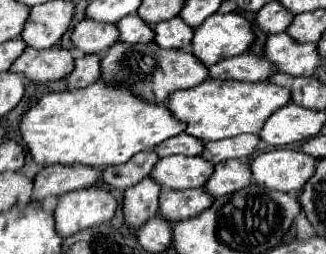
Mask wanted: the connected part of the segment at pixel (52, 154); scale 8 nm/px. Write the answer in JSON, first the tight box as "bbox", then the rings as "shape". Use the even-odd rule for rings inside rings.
{"bbox":[21,81,185,169],"shape":[[[97,81],[85,89],[75,91],[57,91],[41,97],[37,105],[33,105],[21,121],[21,137],[39,165],[89,165],[97,169],[105,169],[109,165],[119,165],[129,161],[139,151],[153,151],[161,141],[175,137],[185,131],[185,123],[175,119],[167,107],[167,103],[151,103],[143,97],[125,89],[125,85],[109,85],[105,81]]]}

